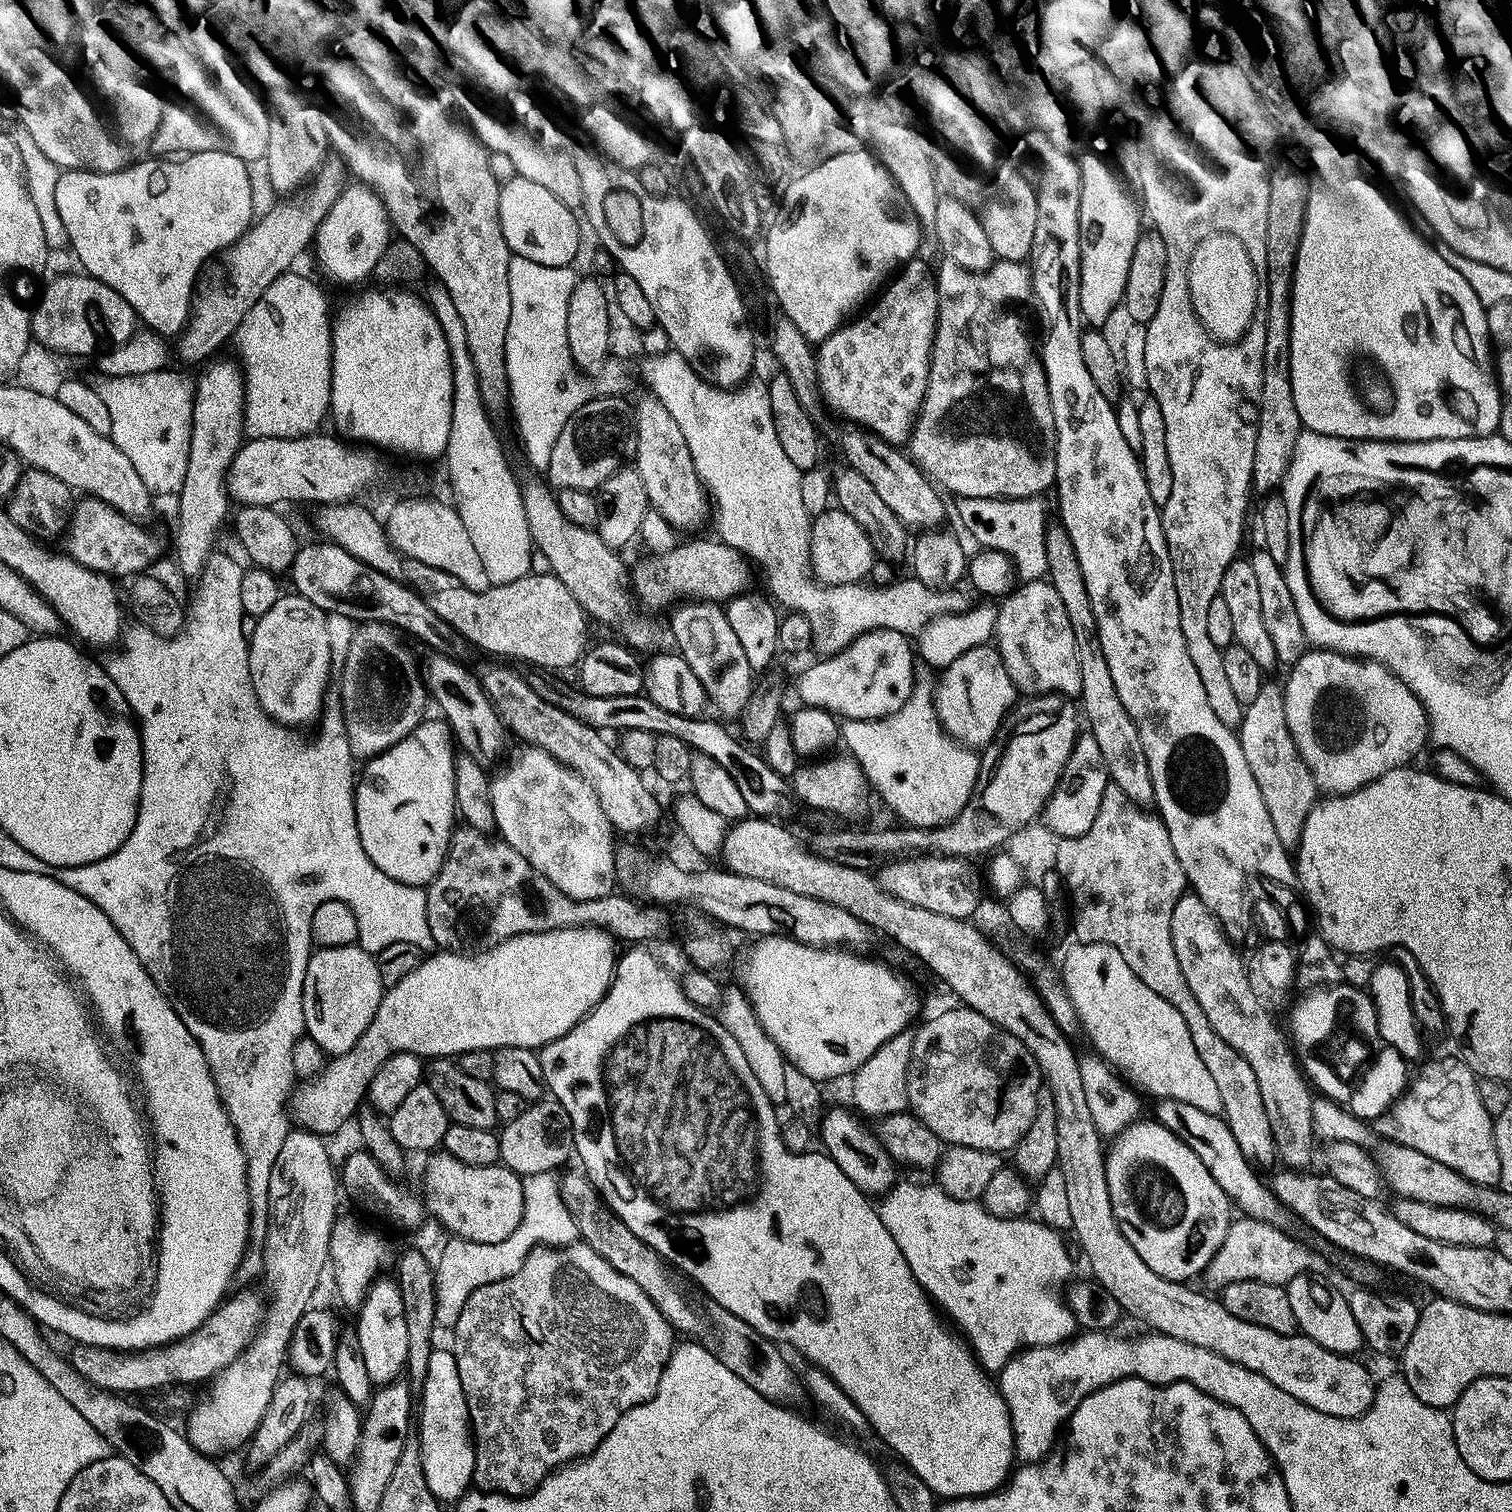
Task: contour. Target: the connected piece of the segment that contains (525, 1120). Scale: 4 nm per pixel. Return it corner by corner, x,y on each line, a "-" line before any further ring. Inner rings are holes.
536,1102
525,1107
524,1112
518,1114
518,1118
507,1121
498,1132
499,1163
512,1172
517,1172
522,1178
530,1174
556,1172
559,1164
566,1163
568,1155
571,1157
574,1152
572,1123
566,1110
559,1102
544,1103

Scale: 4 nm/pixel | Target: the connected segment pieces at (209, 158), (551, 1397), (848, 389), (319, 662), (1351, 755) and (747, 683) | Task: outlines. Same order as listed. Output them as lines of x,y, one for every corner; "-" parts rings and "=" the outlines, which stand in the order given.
190,152
181,155
179,158
151,158
152,160
141,159
133,162
127,168
117,172
73,172
64,170
57,175
54,186
54,206
58,208
58,218
62,218
62,226
66,226
68,244
74,255
80,259
80,264
85,273
93,276
96,280
106,282
110,290
118,290
126,302
136,312
137,317
149,329
160,334
164,338
175,337
184,331
188,321
190,309
194,303
192,287
196,284
196,275
200,267
211,258
212,255
223,253
232,247
232,244
244,232
248,231
253,223
252,216
252,180
248,177
249,165
239,160
229,152
=
583,1242
533,1248
518,1270
514,1270
514,1274
498,1282
490,1282
466,1298
466,1306
462,1306
462,1314
458,1314
458,1322
451,1329
450,1336
450,1350
458,1362
458,1378
462,1378
462,1390
466,1394
468,1417
472,1419
472,1435
476,1442
475,1487
480,1490
489,1488
506,1496
529,1495
556,1469
589,1456
602,1442
602,1438
614,1430
614,1422
618,1422
626,1410
646,1402
655,1394
674,1347
674,1329
641,1286
619,1273
606,1258
=
920,259
909,260
887,281
886,287
875,297
876,305
865,316
857,315
851,322
841,324
834,334
819,341
815,349
823,403
829,404
838,415
845,416
848,419
845,421
882,437
893,446
907,445
908,437
912,435
912,427
916,424
926,394
932,346
936,338
940,308
936,277
933,269
928,269
927,262
=
282,594
278,598
278,602
274,602
274,607
266,610
266,614
259,616
259,620
255,627
254,636
248,642
248,661
250,662
250,678
254,682
254,694
258,694
258,702
262,706
265,714
271,716
280,724
287,724
293,730
303,729
303,724
315,725
319,721
325,707
324,695
328,692
328,679
332,676
332,636
328,633
329,617
318,606
314,606
314,602
310,602
306,598
295,594
=
1317,648
1308,650
1304,656
1291,666
1287,673
1288,681
1283,681
1282,691
1284,694
1284,705
1286,706
1286,726
1290,730
1290,734
1294,738
1294,746
1298,746
1298,754
1302,754
1302,758
1306,762
1306,766
1310,770
1310,774
1314,778
1317,789
1324,794
1343,794
1345,792
1353,792
1362,786
1366,786
1370,782
1374,782
1382,774
1386,774
1395,768
1403,768
1411,765
1412,760
1424,748
1424,743
1429,743
1428,734
1428,715
1424,709
1424,704
1410,690
1410,686
1406,686
1406,682
1402,682
1402,678
1398,678
1384,664
1378,663
1376,660
1365,660
1355,656
1344,656
1341,652
1330,652
1327,648
=
694,600
677,603
671,612
675,651
694,670
694,675
705,688
707,699
713,705
716,703
717,710
721,712
719,715
739,717
752,699
754,669
734,634
734,626
730,626
727,611
711,600

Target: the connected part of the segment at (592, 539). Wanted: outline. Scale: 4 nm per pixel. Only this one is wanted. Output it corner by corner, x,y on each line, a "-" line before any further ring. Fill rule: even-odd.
525,483
522,488
522,502
526,510
526,522
530,526
530,534
532,535
532,543
535,551
544,555
544,560
548,563
547,571
551,575
556,576
562,582
570,594
574,594
574,598
589,617
601,620
604,624
624,624
624,636
629,648
637,653
644,654
647,648
652,648
656,644
656,628
644,616
631,616
632,600
634,604
634,594
630,589
630,572
624,568
624,560
617,549
606,546
606,542
602,542
602,538
597,532
590,528
583,528
574,522
570,522
570,518
566,518
560,509
560,501
557,493
553,491
547,483
528,484

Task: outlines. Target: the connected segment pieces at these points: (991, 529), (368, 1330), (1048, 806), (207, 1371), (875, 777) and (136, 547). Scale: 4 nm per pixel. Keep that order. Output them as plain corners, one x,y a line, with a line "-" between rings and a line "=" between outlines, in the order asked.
968,498
955,501
956,512
968,520
968,532
980,539
981,549
994,548
1005,552
1015,564
1015,572
1021,581
1042,580
1048,574
1046,560
1046,534
1050,517
1043,499
1003,500
1002,498
=
377,1278
364,1293
364,1301
360,1303
354,1335
362,1350
362,1362
366,1362
366,1374
370,1374
373,1385
390,1384
393,1380
401,1379
408,1363
408,1343
406,1342
406,1310
402,1302
400,1287
395,1279
=
1089,732
1081,733
1077,737
1074,750
1067,760
1063,773
1060,776
1059,786
1045,804
1042,813
1045,824
1054,831
1058,837
1078,837
1090,830
1101,808
1102,796
1110,782
1108,767
1102,756
1102,749
1094,736
=
244,1286
241,1292
233,1291
221,1303
220,1307
209,1316
208,1321
190,1333
189,1336
183,1336
181,1340
174,1340
170,1344
163,1345
159,1348
145,1348
138,1352
118,1352
115,1348
98,1348
89,1344
73,1343
72,1349
66,1352
69,1363
86,1382
98,1386
107,1392
117,1394
132,1394
128,1392
148,1392
151,1388
164,1388
169,1386
188,1386
184,1384
200,1384
211,1381
212,1377
221,1369
230,1366
234,1358
238,1358
247,1348
249,1342
256,1337
258,1325
266,1311
265,1301
256,1297
256,1292
252,1286
=
924,661
915,664
915,678
910,694
902,709
881,719
847,720
842,724
842,740
848,743
847,751
864,769
869,783
901,816
905,825
936,824
958,815
971,798
980,777
980,756
966,744
945,732
937,718
935,686
938,679
935,669
=
93,498
80,499
75,501
72,518
68,521
66,529
67,555
82,566
109,578
132,578
151,569
148,567
160,556
160,540
154,533
147,532
143,523
124,516
104,501

